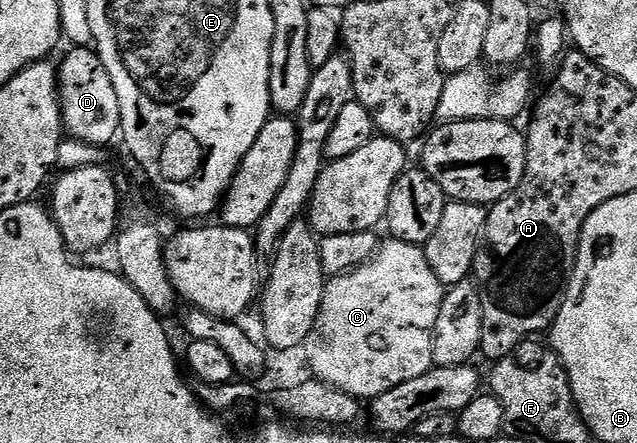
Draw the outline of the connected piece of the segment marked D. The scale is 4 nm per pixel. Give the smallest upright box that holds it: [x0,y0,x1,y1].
[59,47,121,146]

